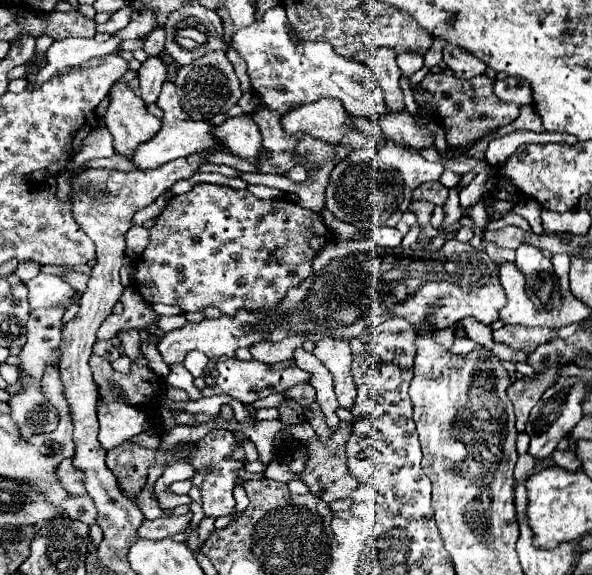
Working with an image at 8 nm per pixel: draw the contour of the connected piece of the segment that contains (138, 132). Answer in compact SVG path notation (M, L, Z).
M117 80L109 94L111 104L103 114L103 122L113 134L115 150L131 158L137 144L147 142L159 132L161 120L149 116L141 96L137 96L127 84Z

